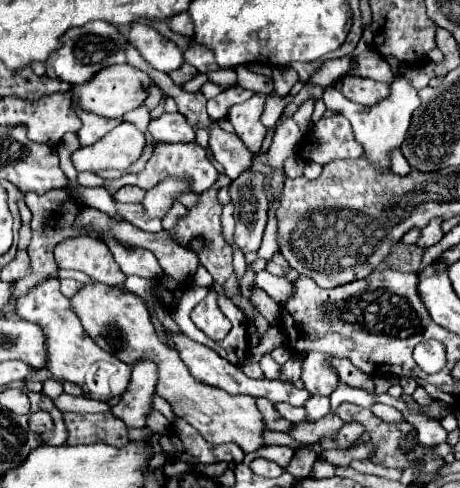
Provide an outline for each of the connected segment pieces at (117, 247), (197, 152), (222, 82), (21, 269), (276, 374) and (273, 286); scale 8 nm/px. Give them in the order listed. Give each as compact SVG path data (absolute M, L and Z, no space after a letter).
M103 238L113 256L115 262L123 268L123 274L135 274L135 276L143 276L143 278L159 278L163 274L157 258L153 258L153 254L149 250L127 250L125 246L113 242L111 238Z
M157 142L155 148L153 148L153 158L145 164L145 168L141 172L125 174L119 180L105 182L105 186L107 186L109 192L121 188L123 184L135 184L135 186L141 186L145 190L151 190L157 182L161 182L167 176L187 176L187 178L193 178L193 190L201 194L201 192L209 190L211 184L217 180L217 170L205 158L205 150L197 142L189 142L189 144L165 144L165 142Z
M231 68L229 70L215 70L215 72L209 72L207 76L209 76L211 82L215 82L215 84L219 84L223 88L229 88L229 86L237 84L237 74Z
M19 250L17 256L13 258L13 262L9 262L9 266L5 266L5 270L1 272L1 280L11 282L11 280L19 280L19 278L29 276L31 270L29 270L27 262L29 262L27 252L25 252L25 250Z
M267 354L267 356L263 356L263 360L261 360L261 370L263 370L263 374L269 378L269 380L281 380L281 368L279 368L279 364Z
M263 270L255 276L255 284L259 288L263 288L277 302L281 302L283 298L287 298L291 294L291 282L287 278L277 278L277 276L269 274L267 270Z

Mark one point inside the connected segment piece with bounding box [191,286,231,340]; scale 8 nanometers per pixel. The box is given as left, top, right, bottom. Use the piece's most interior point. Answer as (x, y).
(208, 316)

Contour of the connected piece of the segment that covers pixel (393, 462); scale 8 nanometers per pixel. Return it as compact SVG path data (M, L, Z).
M343 402L335 414L341 416L343 422L355 420L355 422L361 422L365 426L365 430L369 432L371 442L375 446L371 462L381 464L381 466L389 466L389 468L399 468L399 470L415 466L415 462L405 458L405 454L413 446L401 448L401 440L411 430L409 422L397 422L397 424L395 422L383 422L369 408L361 408L361 406L351 404L351 402Z

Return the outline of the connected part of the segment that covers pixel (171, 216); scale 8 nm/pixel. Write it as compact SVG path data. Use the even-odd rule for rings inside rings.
M178 201L173 203L171 210L164 216L162 226L165 230L170 230L178 223L179 219L188 212L188 208Z

